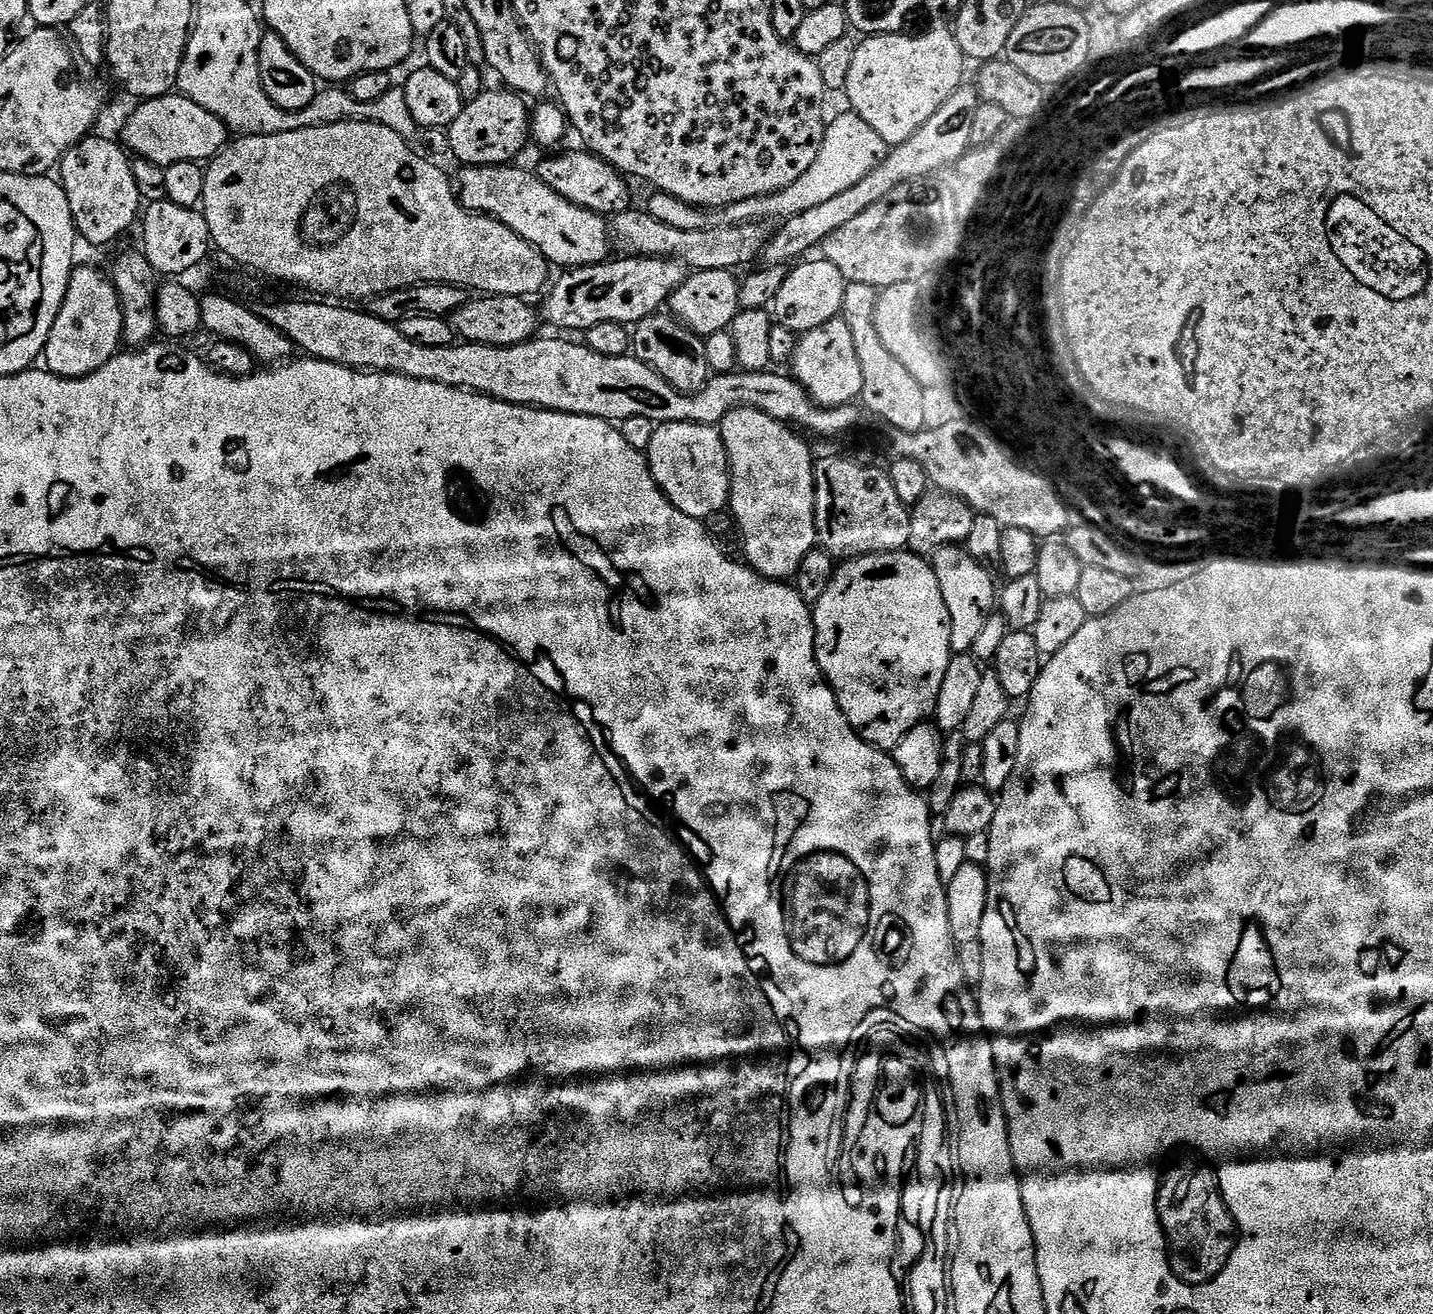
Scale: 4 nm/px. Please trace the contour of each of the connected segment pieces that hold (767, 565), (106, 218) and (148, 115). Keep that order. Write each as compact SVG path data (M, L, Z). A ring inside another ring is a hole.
M735 408L730 410L722 418L722 422L718 426L720 437L724 443L724 449L728 455L728 475L732 478L732 488L728 492L728 508L731 511L732 517L736 519L736 528L738 536L744 539L744 556L748 567L759 572L761 576L768 580L778 580L788 582L799 573L804 559L808 554L814 551L818 544L816 535L816 460L812 452L808 449L808 444L799 436L799 431L793 430L789 425L783 424L780 420L770 418L770 414L766 414L762 410L754 408Z
M89 134L73 146L58 165L58 183L70 202L79 239L88 244L112 244L142 212L138 182L134 182L132 160L119 143Z
M179 94L159 96L137 103L136 113L124 124L122 144L133 157L148 160L151 164L167 166L178 162L208 162L220 155L230 143L230 129L210 110L202 110L198 102Z

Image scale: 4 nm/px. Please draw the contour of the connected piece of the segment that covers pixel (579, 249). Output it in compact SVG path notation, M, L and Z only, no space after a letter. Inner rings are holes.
M518 164L511 165L467 165L463 167L456 186L458 199L465 209L477 215L489 215L500 220L507 228L514 230L532 247L539 249L551 265L561 268L585 268L587 264L603 264L609 259L610 224L599 212L591 212L582 206L562 198L541 182L540 177L531 169L524 170Z

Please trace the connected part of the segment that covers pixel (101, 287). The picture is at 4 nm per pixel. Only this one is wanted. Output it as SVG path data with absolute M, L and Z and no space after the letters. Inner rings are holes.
M73 267L62 310L44 347L42 360L48 363L45 364L47 371L55 376L81 380L117 356L123 339L124 311L116 293L116 285L96 268Z

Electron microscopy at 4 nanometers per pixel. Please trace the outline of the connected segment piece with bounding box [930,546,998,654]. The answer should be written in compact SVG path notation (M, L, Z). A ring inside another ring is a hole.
M960 546L940 548L931 557L930 563L936 572L938 586L942 586L942 598L946 598L946 606L950 610L952 651L956 654L971 653L978 634L982 634L982 626L986 626L997 607L997 585L992 585L992 576L987 572L989 569Z

